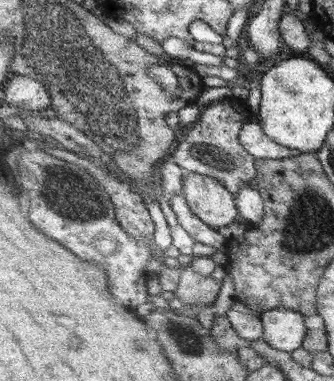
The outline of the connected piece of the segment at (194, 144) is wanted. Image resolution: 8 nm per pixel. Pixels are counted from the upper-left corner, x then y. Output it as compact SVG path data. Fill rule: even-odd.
M217 102L206 107L198 122L179 127L179 146L174 150L173 160L184 169L185 174L198 172L199 175L213 176L234 194L242 191L242 184L246 182L258 184L257 157L239 139L242 126L248 121L248 117L229 102Z

